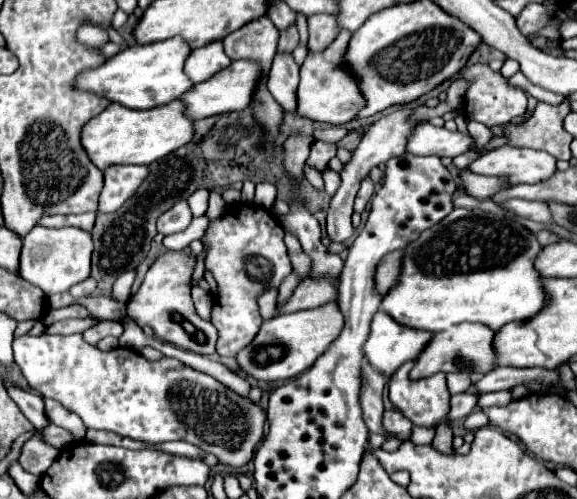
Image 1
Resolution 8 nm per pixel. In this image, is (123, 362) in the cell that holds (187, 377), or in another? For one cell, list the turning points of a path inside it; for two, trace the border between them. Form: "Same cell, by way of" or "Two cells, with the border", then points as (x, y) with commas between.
Same cell, by way of (154, 382)

